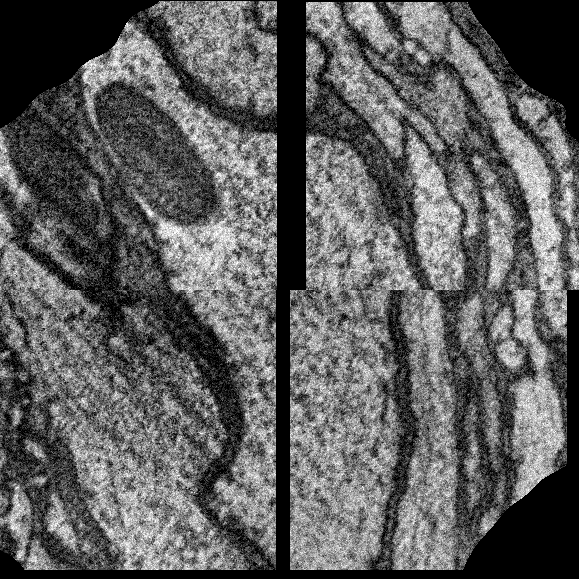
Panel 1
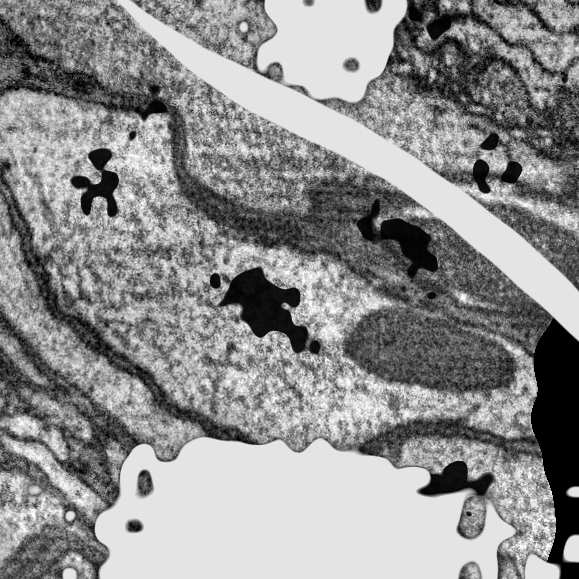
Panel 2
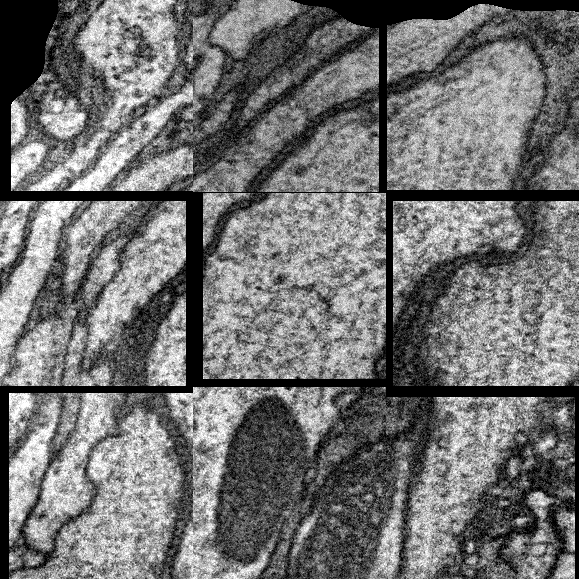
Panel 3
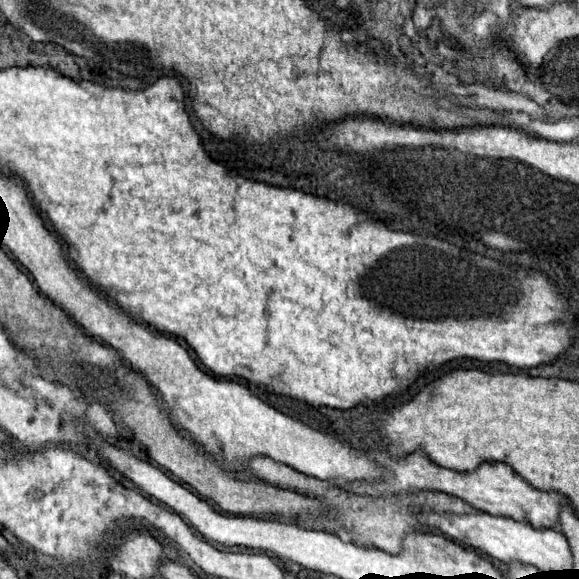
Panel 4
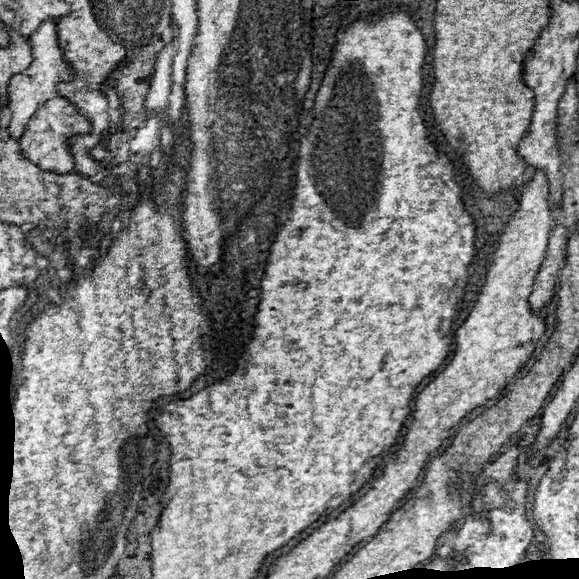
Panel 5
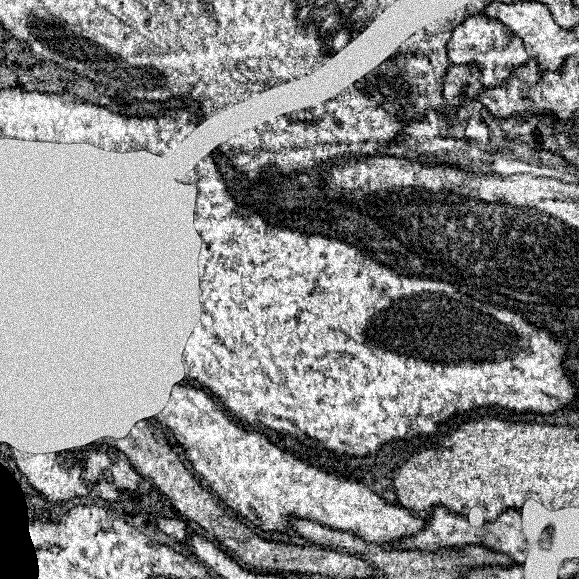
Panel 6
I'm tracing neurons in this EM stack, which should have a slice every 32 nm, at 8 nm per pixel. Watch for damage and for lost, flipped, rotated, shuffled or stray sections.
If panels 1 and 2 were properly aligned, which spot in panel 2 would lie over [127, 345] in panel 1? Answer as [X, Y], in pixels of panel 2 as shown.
[327, 184]

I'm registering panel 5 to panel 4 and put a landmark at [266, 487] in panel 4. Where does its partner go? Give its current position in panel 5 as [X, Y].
[558, 298]

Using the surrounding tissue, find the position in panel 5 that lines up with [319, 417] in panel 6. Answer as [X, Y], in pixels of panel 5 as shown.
[439, 276]

